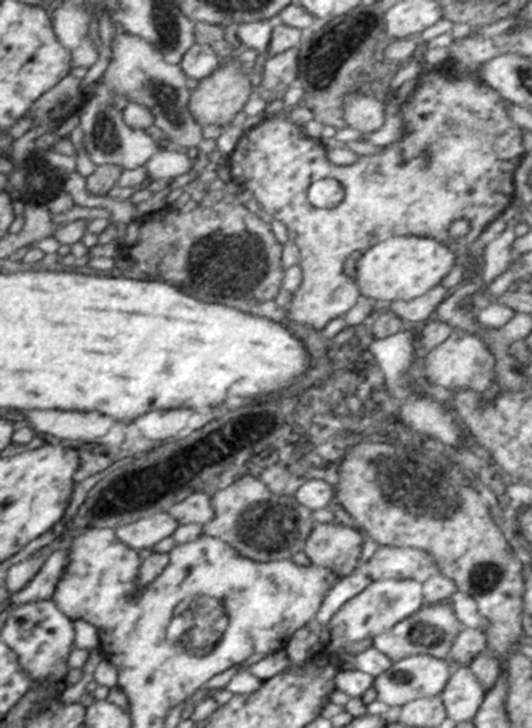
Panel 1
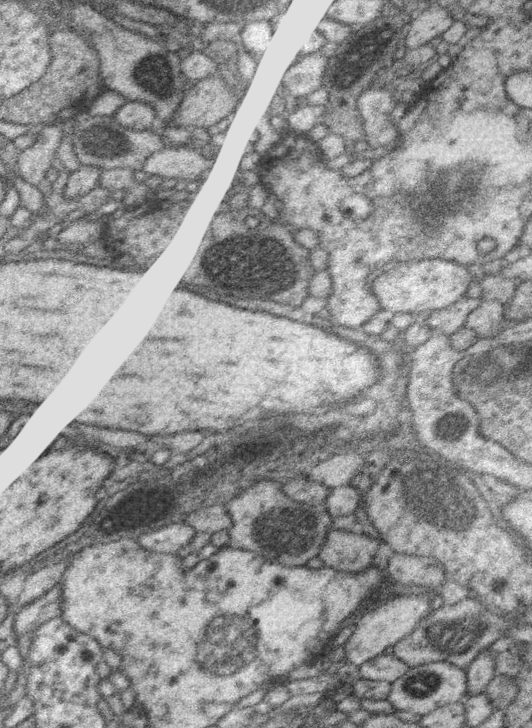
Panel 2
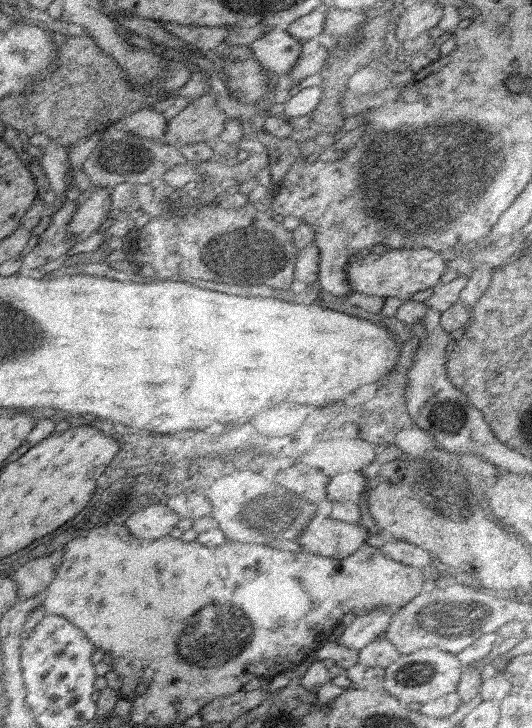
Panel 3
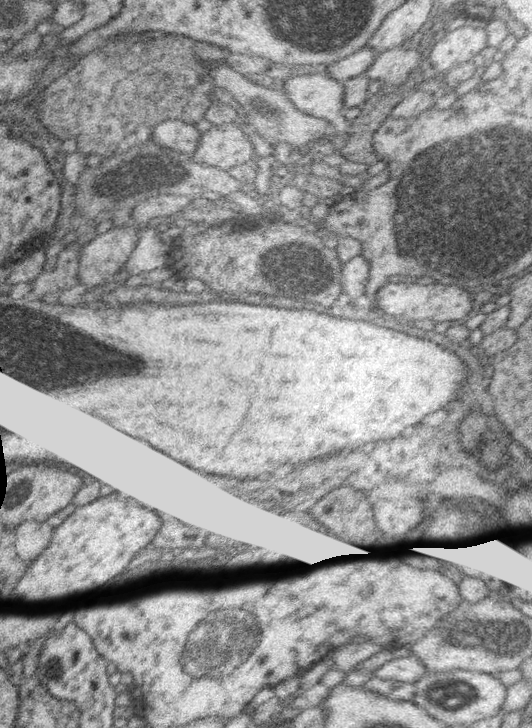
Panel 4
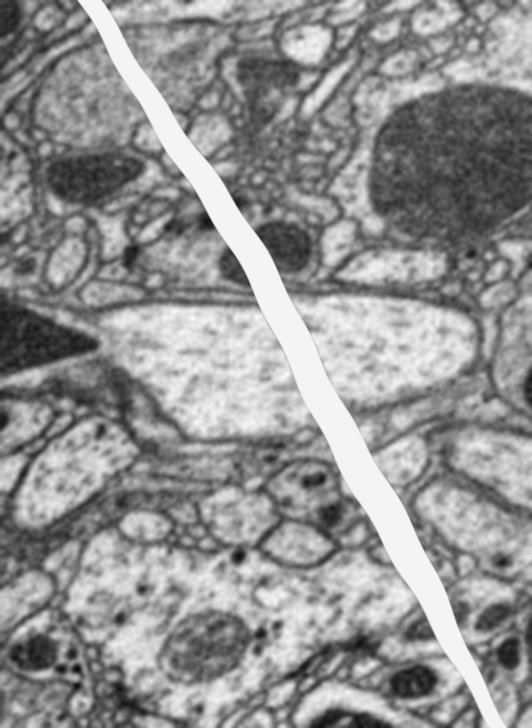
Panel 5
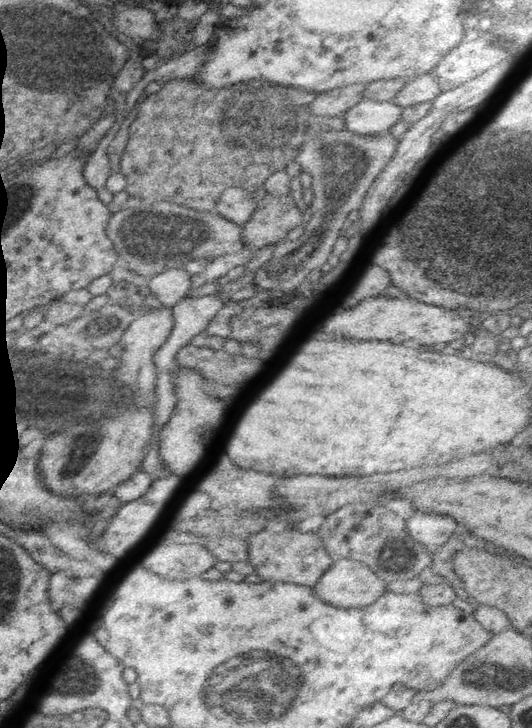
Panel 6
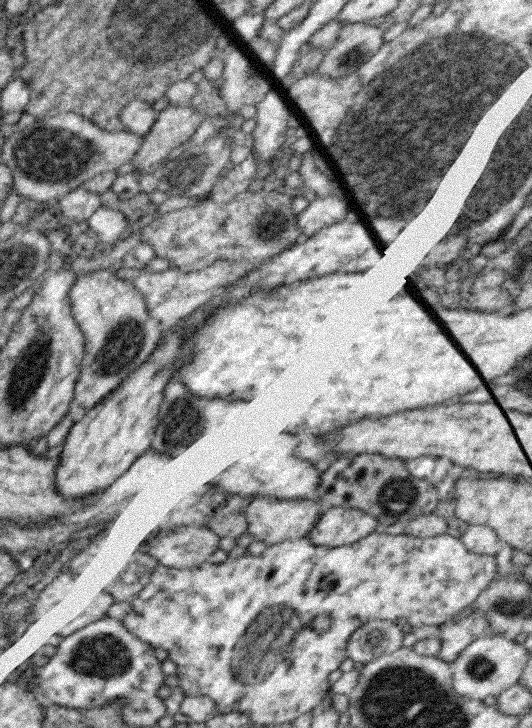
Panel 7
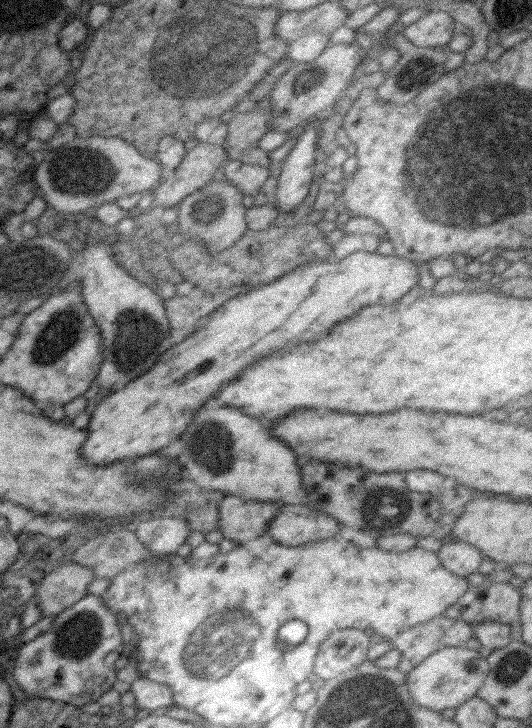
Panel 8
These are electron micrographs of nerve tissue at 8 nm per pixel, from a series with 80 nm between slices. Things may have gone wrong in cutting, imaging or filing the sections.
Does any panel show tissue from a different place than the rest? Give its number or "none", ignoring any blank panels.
none

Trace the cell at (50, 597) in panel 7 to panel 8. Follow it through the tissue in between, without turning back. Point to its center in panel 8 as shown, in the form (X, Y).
(67, 585)

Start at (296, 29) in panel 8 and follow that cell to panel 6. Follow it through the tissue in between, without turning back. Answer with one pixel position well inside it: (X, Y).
(331, 104)

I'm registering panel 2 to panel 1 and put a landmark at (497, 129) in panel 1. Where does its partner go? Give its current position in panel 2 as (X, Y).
(512, 140)

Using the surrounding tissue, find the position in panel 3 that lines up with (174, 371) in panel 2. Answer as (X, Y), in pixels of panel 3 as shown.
(160, 361)

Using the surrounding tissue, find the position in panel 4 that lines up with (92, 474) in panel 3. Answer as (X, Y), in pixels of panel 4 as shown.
(120, 548)

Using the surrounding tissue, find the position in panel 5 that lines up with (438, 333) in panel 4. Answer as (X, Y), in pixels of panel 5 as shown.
(420, 296)

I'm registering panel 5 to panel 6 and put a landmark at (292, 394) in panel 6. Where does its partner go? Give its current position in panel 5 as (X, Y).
(251, 362)

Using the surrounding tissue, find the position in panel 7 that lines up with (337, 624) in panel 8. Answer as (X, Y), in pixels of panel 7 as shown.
(373, 610)

